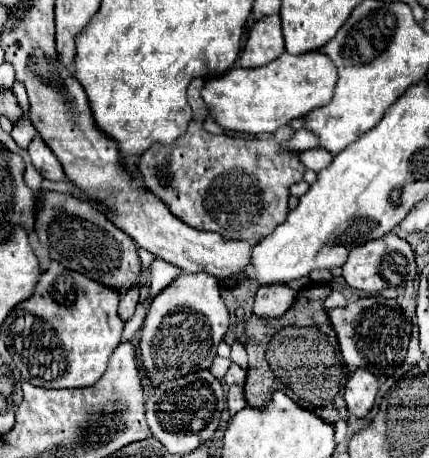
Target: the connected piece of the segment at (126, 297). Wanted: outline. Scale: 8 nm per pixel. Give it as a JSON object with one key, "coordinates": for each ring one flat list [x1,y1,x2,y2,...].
{"coordinates":[[131,289,131,293,123,293,121,295,121,303,119,303,119,311,117,311,119,317,123,321,131,319,133,313,135,313,137,303,139,303,139,289]]}

